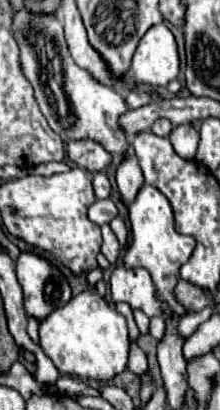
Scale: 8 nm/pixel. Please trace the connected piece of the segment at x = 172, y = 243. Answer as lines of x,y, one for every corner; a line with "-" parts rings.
144,184
138,190
134,202
130,204
130,226
132,226
132,240
130,240
130,244
126,248
126,256
124,256
126,268
138,268
138,266
146,268
154,278
158,298
168,302
176,314
184,316
186,310
174,300
172,288
178,280
180,266
190,258
190,254
196,246
194,238
182,236
174,230
174,216
172,216
172,206
170,206
168,198
150,184

